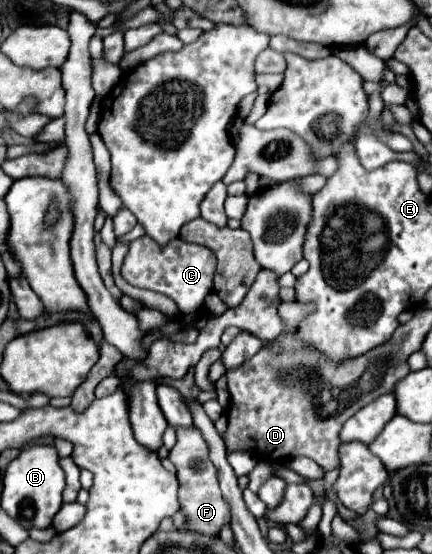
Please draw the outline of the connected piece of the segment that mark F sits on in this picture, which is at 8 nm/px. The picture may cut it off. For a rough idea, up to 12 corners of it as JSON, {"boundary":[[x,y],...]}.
{"boundary":[[176,428],[180,532],[216,538],[230,506],[198,428]]}

